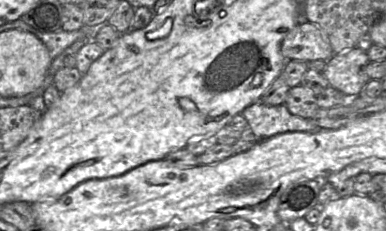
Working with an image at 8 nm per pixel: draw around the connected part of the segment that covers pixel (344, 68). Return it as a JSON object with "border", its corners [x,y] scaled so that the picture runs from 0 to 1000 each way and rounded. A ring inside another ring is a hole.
{"border":[[[917,203],[863,238],[834,320],[899,429],[920,424],[959,346],[948,307],[956,268],[951,225]]]}

